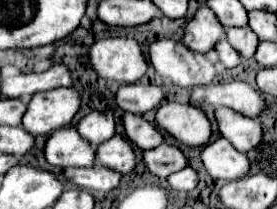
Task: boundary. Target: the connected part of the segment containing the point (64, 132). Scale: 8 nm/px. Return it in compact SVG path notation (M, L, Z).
M73 126L55 130L45 142L45 160L51 166L85 168L95 162L95 148L83 140Z

